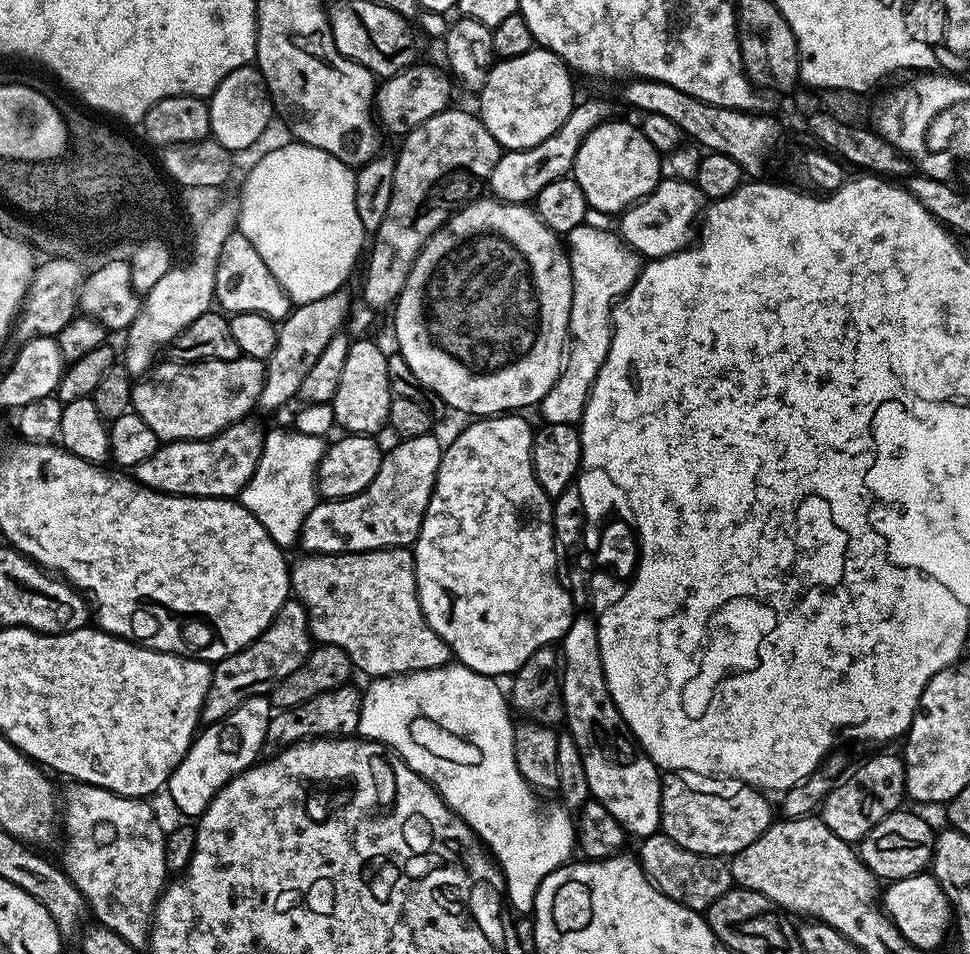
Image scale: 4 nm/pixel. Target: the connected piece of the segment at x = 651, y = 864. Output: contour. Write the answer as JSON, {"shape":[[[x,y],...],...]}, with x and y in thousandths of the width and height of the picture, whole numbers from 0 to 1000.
{"shape":[[[677,874],[663,877],[659,882],[658,900],[664,914],[679,935],[687,937],[695,945],[705,948],[716,956],[725,957],[744,937],[757,930],[755,911],[749,900],[740,897],[715,895],[703,887],[699,887],[690,876]]]}

